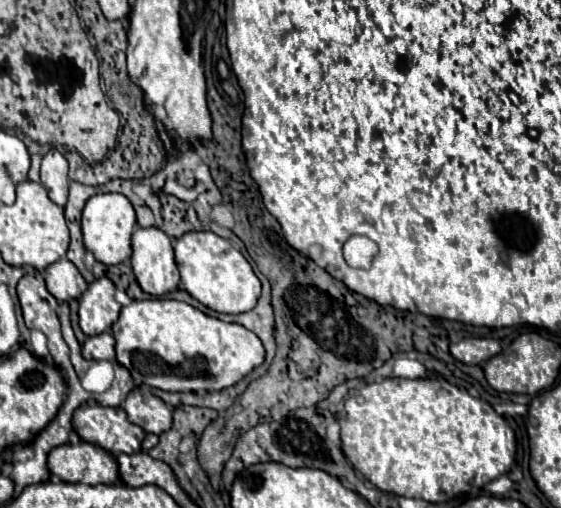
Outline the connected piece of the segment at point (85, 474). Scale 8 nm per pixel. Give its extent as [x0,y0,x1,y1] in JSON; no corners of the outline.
[47,441,119,485]

